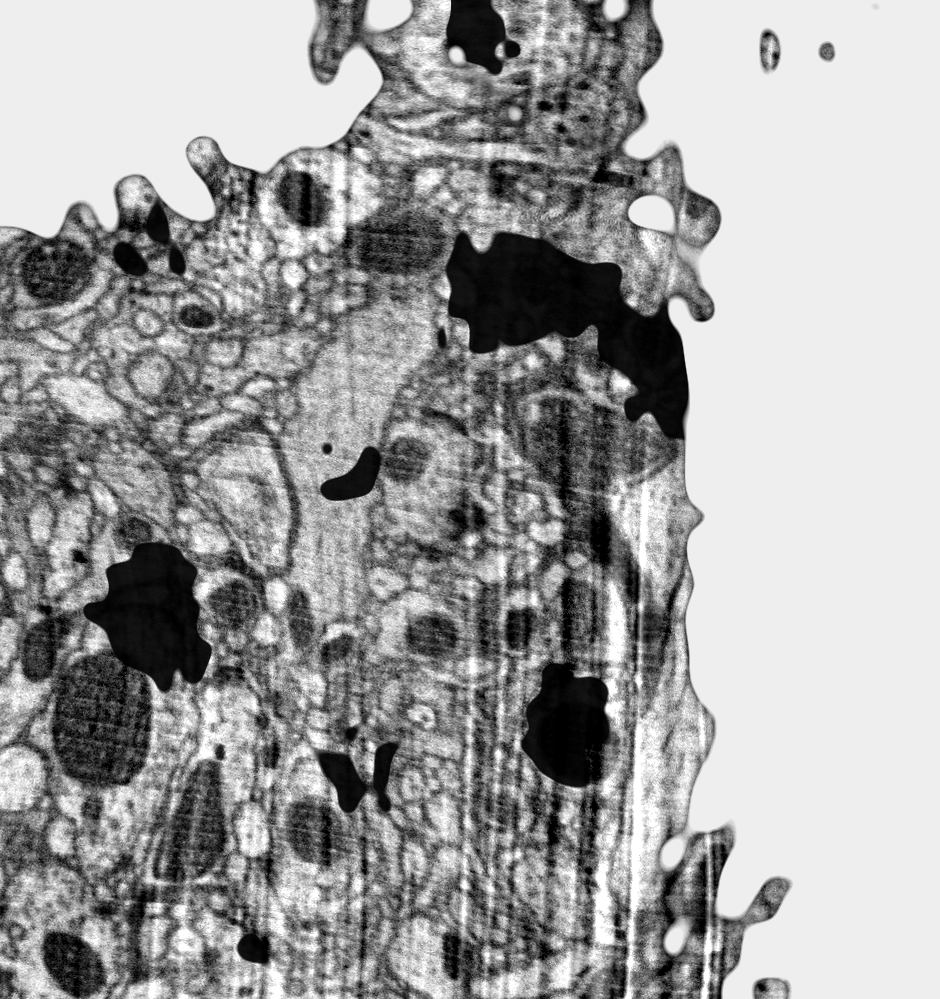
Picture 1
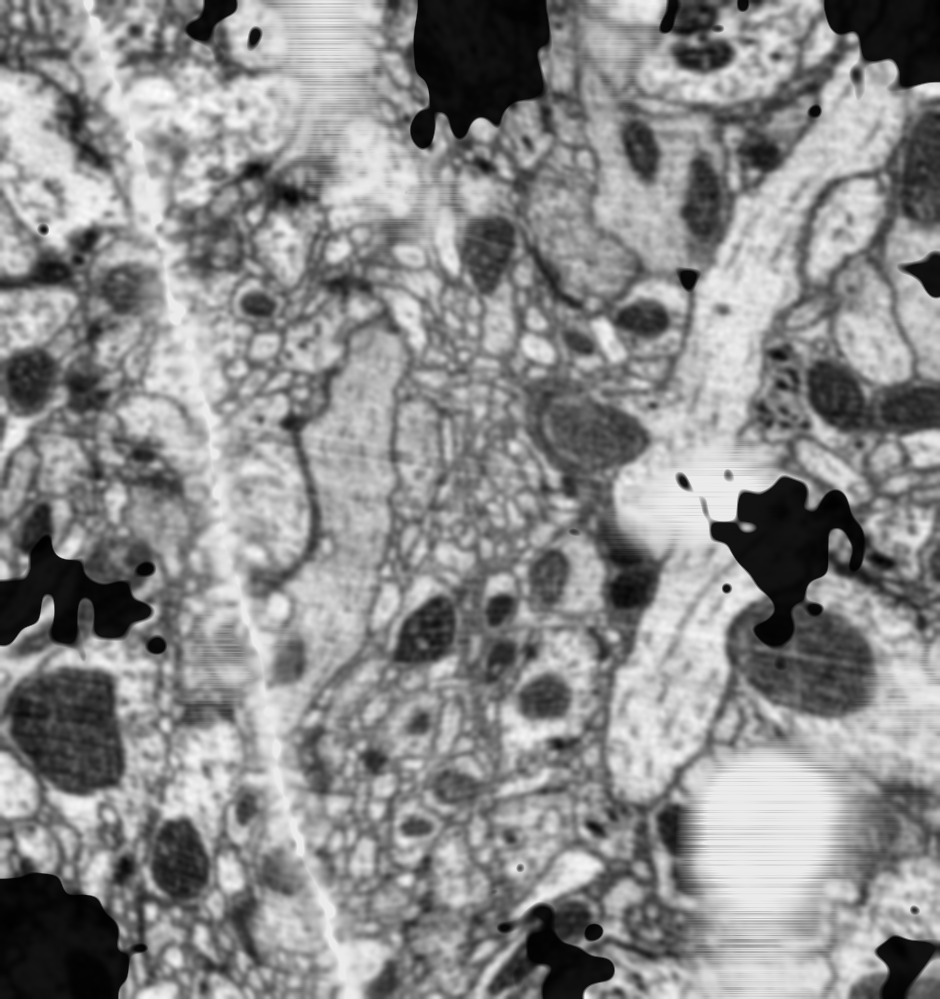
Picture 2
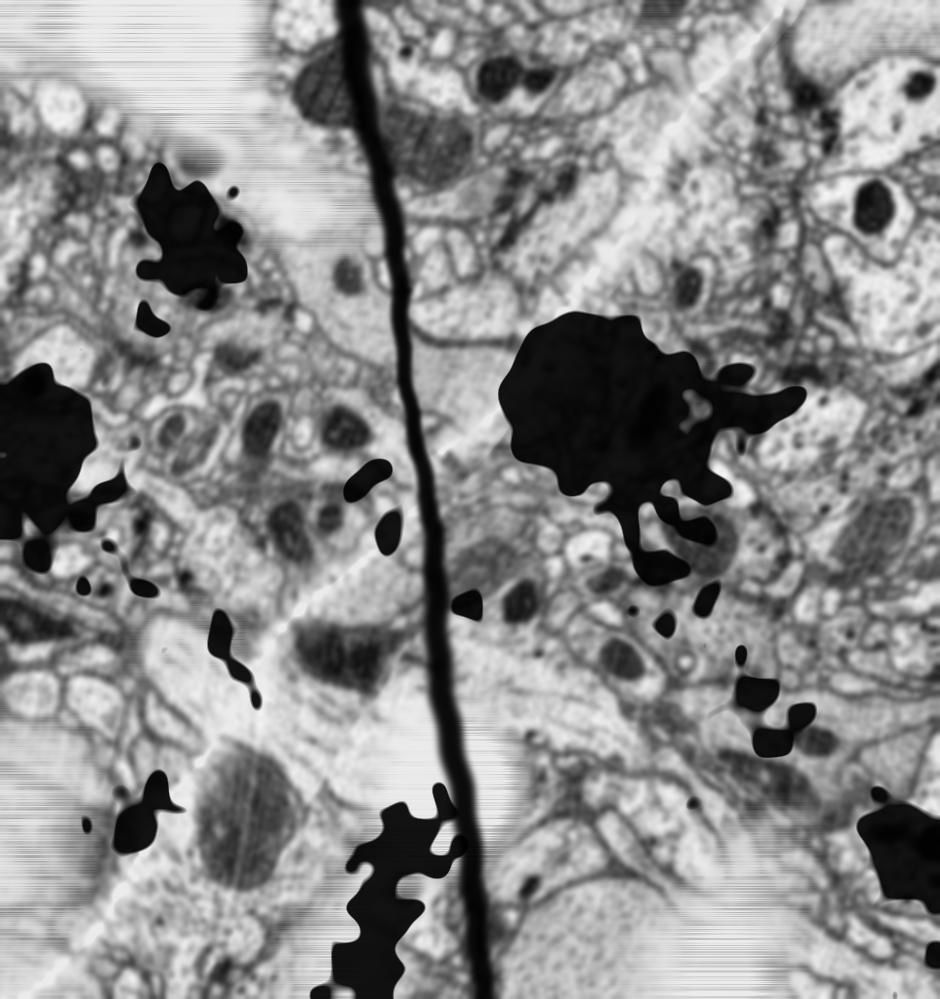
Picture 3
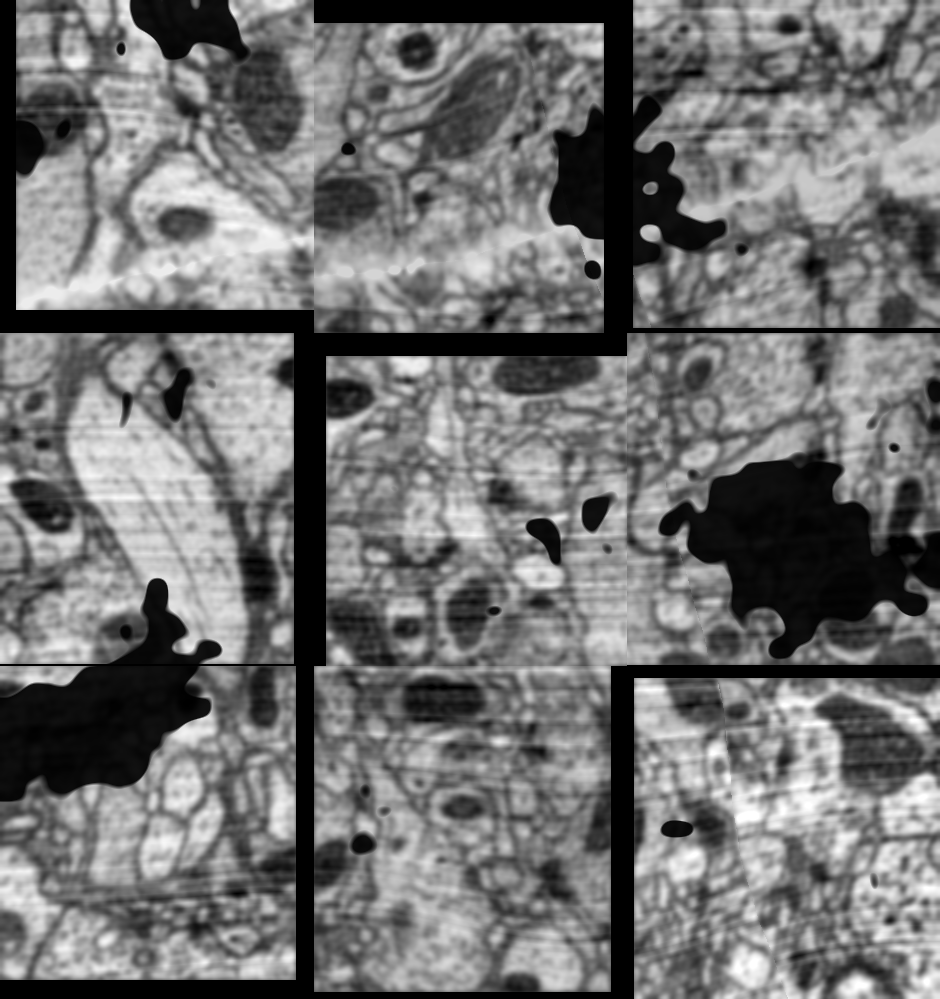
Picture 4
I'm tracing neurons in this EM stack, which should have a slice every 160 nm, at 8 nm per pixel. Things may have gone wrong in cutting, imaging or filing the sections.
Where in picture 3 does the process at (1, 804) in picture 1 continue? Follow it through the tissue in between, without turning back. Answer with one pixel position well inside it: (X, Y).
(310, 13)

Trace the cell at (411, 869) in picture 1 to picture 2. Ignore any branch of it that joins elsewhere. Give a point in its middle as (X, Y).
(363, 858)

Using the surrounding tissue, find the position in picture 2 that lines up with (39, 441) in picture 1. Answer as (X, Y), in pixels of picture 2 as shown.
(76, 461)

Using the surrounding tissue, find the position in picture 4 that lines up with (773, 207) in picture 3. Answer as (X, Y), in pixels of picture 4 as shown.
(801, 269)

